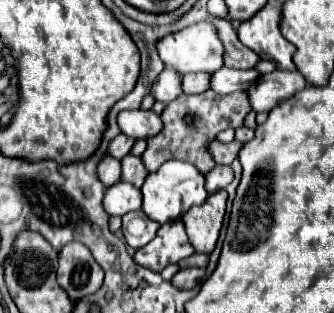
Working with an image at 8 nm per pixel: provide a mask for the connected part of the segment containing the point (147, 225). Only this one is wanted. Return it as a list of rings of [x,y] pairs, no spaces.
[[[137,210],[137,212],[129,212],[123,216],[123,228],[121,230],[123,230],[123,236],[125,236],[129,246],[141,248],[153,240],[159,226],[161,224],[147,218],[143,210]]]

